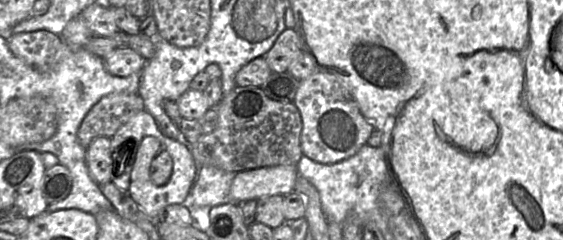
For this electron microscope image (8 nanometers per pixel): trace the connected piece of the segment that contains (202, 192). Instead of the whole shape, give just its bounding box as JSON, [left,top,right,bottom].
[183,166,235,207]

